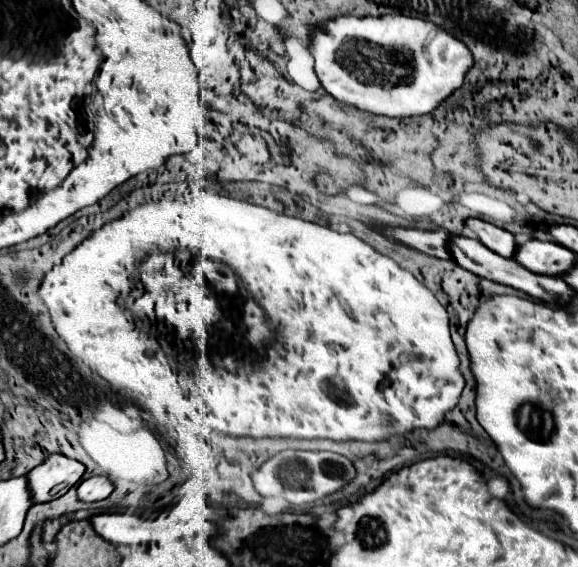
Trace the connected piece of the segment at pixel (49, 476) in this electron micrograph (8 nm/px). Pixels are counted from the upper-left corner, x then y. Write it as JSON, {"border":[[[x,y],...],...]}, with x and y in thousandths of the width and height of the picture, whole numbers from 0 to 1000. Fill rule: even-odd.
{"border":[[[88,801],[67,822],[61,822],[47,836],[50,868],[57,885],[85,885],[109,875],[119,861],[126,861],[147,836],[147,822],[126,808],[109,801]],[[106,854],[102,868],[92,868],[95,857]]]}

